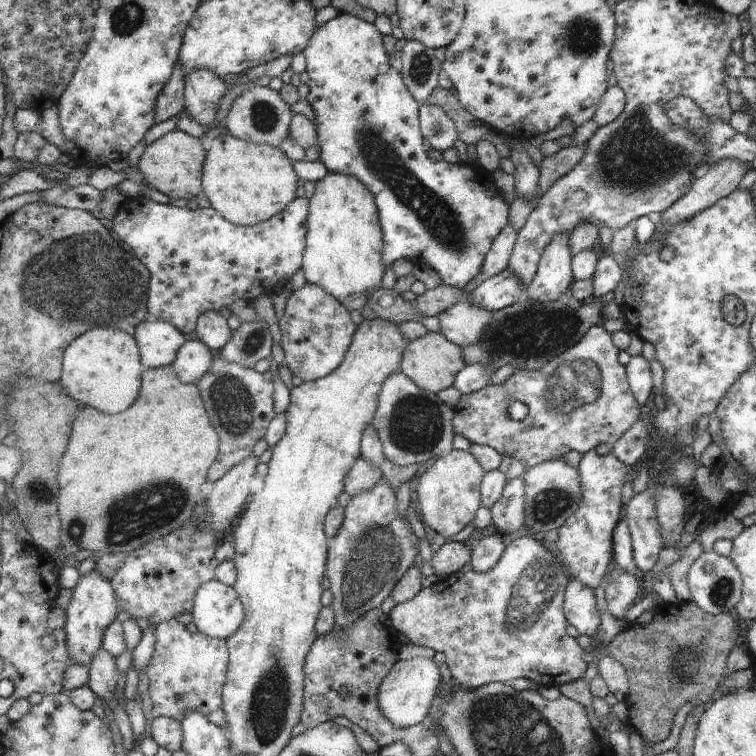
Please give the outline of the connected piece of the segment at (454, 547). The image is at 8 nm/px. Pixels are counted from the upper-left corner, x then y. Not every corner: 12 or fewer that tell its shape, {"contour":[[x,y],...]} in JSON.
{"contour":[[471,540],[446,543],[433,557],[448,577],[473,562]]}

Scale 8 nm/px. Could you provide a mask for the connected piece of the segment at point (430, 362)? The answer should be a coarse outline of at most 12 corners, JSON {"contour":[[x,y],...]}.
{"contour":[[442,332],[411,341],[403,368],[438,394],[467,367],[464,348]]}

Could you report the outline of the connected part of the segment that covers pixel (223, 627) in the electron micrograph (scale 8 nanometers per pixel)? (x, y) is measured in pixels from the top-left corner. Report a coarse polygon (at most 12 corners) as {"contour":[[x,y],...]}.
{"contour":[[218,579],[200,589],[200,632],[224,640],[247,621],[239,591]]}

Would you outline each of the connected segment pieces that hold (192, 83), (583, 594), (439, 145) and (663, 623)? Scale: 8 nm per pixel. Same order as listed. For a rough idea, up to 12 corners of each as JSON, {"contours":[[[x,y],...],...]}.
{"contours":[[[210,70],[186,79],[187,109],[212,130],[230,88]],[[570,578],[563,610],[580,635],[596,640],[601,622],[594,590]],[[421,106],[427,145],[440,152],[460,140],[440,106]],[[662,603],[606,652],[625,668],[630,724],[664,742],[684,704],[712,702],[733,613]]]}

